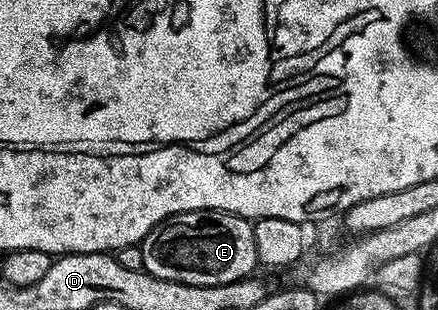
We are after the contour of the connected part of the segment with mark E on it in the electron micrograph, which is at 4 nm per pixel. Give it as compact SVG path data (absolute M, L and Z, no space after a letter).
M180 212L166 218L144 234L138 246L142 250L144 271L170 282L182 282L190 286L218 286L242 280L253 275L258 268L256 247L254 246L253 221L229 212Z

